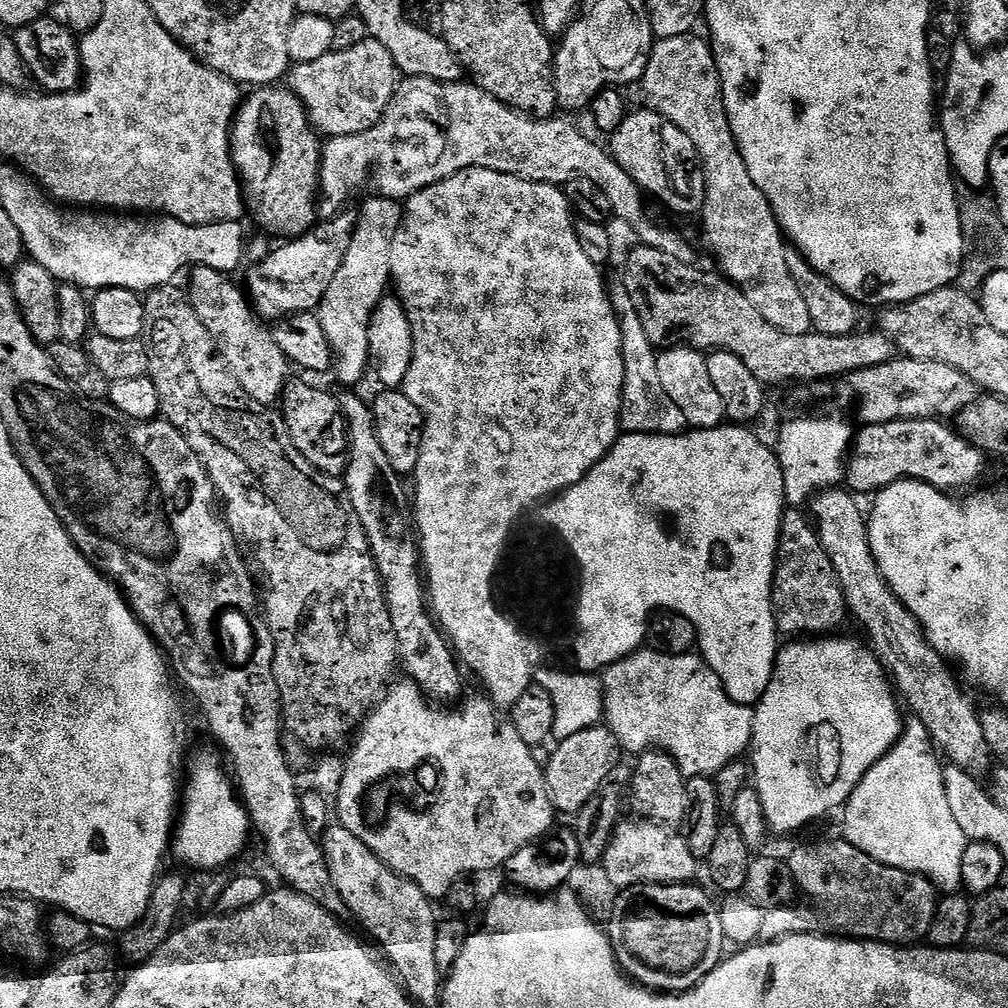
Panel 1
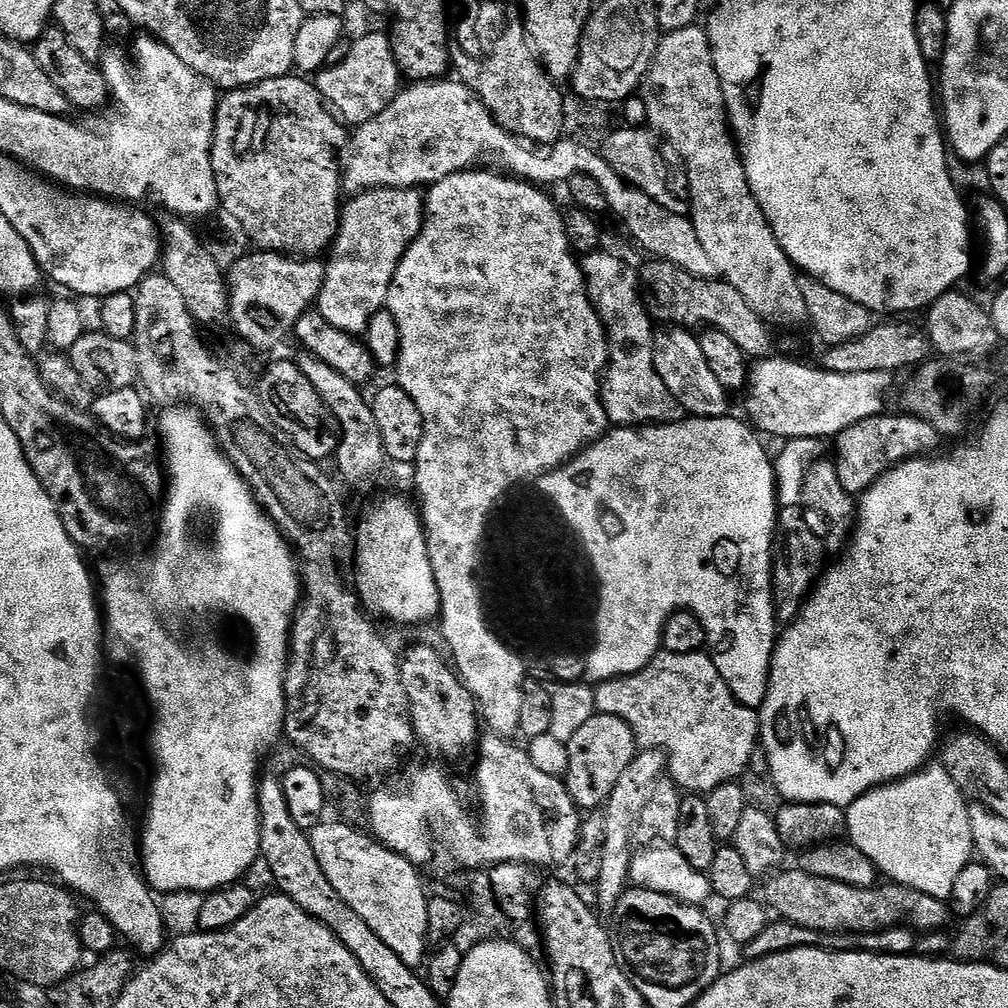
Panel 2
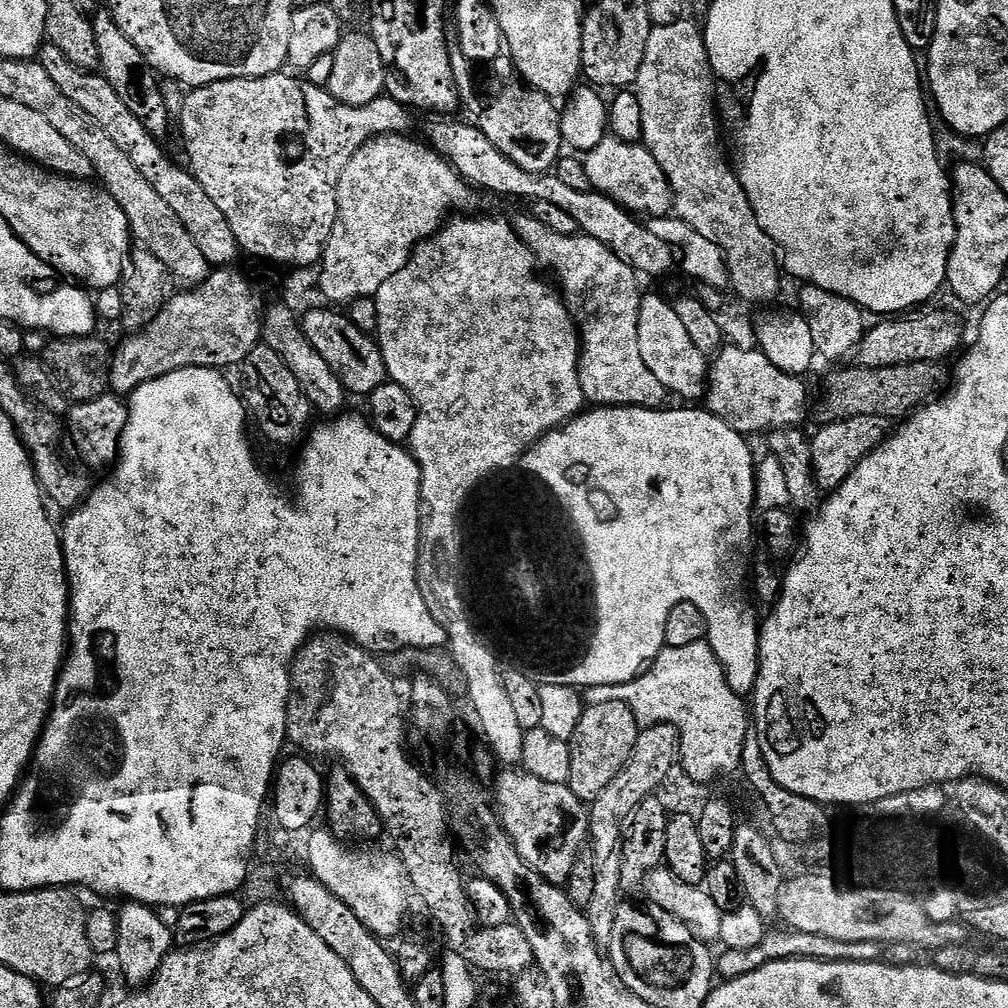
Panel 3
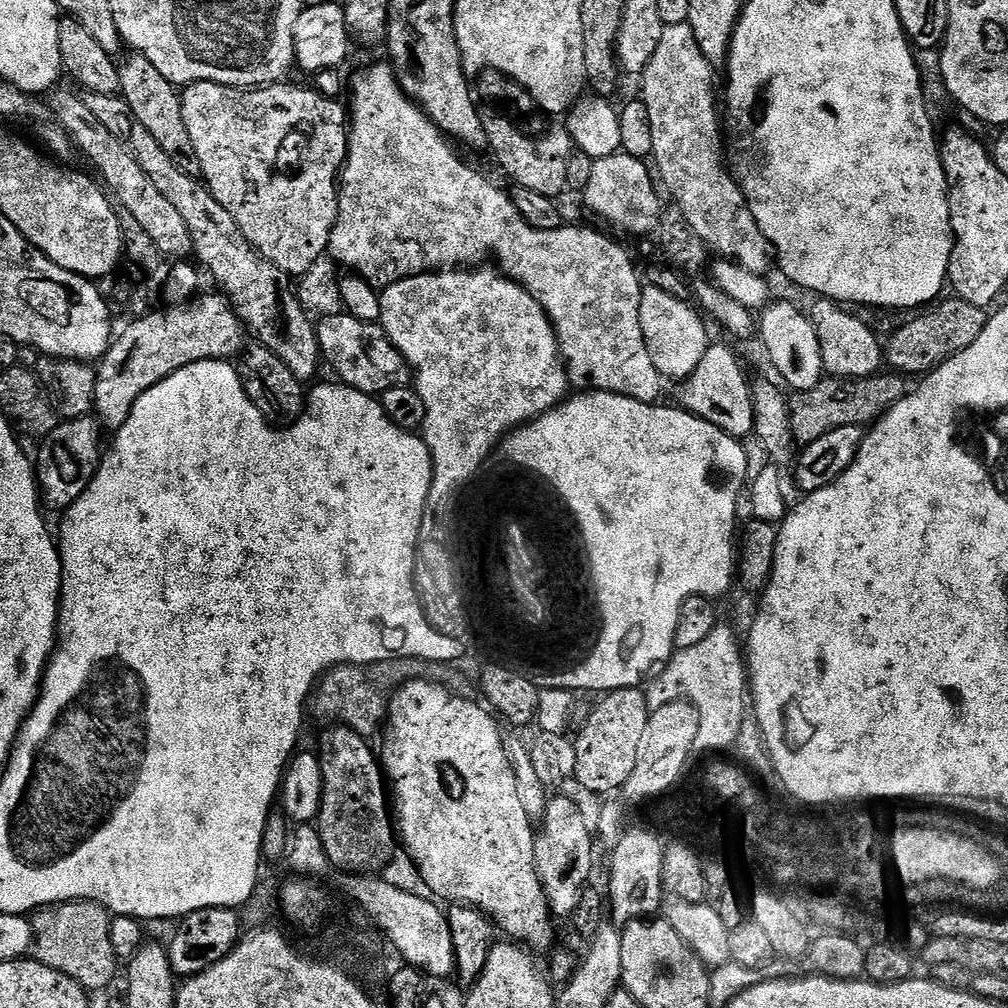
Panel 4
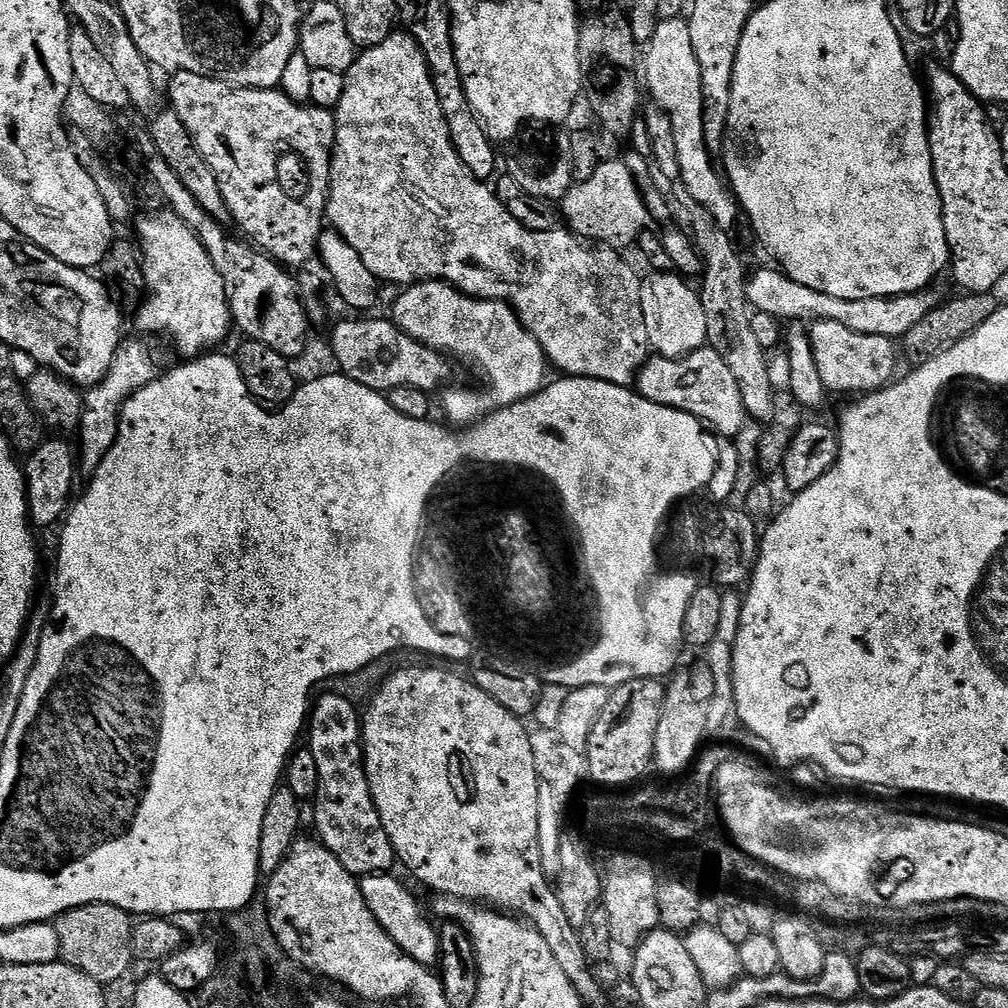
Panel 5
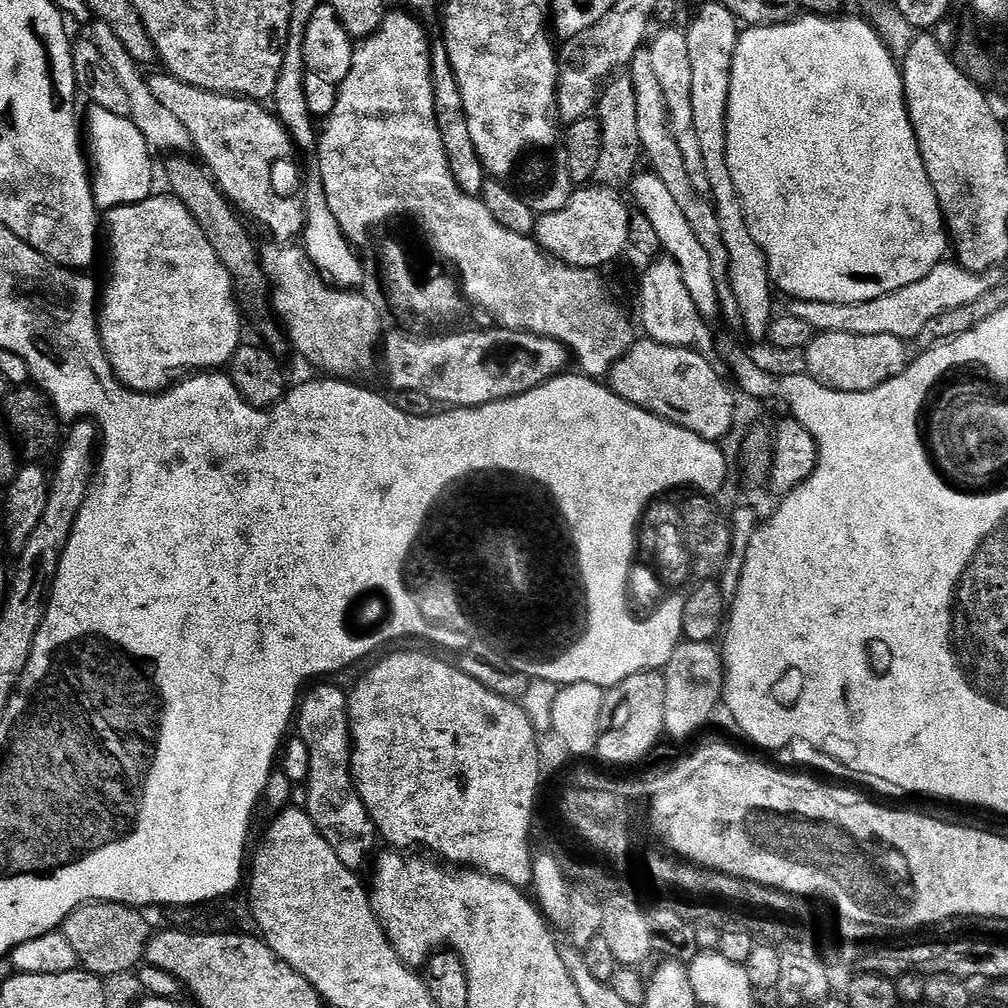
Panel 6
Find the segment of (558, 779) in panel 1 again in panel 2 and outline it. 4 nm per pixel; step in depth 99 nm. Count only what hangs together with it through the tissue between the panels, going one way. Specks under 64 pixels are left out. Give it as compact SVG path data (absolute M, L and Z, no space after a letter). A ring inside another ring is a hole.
M597 714L586 722L567 742L569 752L569 768L566 775L570 798L580 810L596 810L607 805L614 786L618 786L618 778L626 771L626 766L632 764L632 759L638 754L635 734L622 718L614 718L610 714Z

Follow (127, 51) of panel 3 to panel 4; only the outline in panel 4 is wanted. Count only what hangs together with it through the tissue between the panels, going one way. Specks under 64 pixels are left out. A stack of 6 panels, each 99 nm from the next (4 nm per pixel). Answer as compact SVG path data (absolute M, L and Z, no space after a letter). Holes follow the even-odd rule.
M128 54L124 61L122 59L119 61L118 67L120 69L119 95L124 97L126 106L130 106L134 118L142 122L142 126L146 126L146 131L158 141L158 146L162 146L164 153L178 165L178 170L199 177L198 154L194 151L190 130L186 130L186 118L182 118L181 93L177 85L162 78L161 72L154 67L154 62L139 54Z

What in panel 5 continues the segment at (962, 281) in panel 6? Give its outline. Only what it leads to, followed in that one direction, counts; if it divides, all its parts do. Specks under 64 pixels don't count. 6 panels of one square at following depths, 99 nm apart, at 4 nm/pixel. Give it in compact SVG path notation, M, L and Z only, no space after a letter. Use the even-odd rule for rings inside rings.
M779 267L760 268L755 273L749 275L746 286L749 305L755 311L762 314L770 314L775 320L787 322L815 322L825 320L826 322L838 322L841 326L846 326L846 330L854 330L854 334L878 334L882 338L896 342L899 341L930 310L934 310L942 303L942 296L933 290L922 292L911 292L901 296L883 296L882 298L834 298L834 294L822 294L818 290L810 290L810 286L802 286L802 282L794 282L781 272Z

